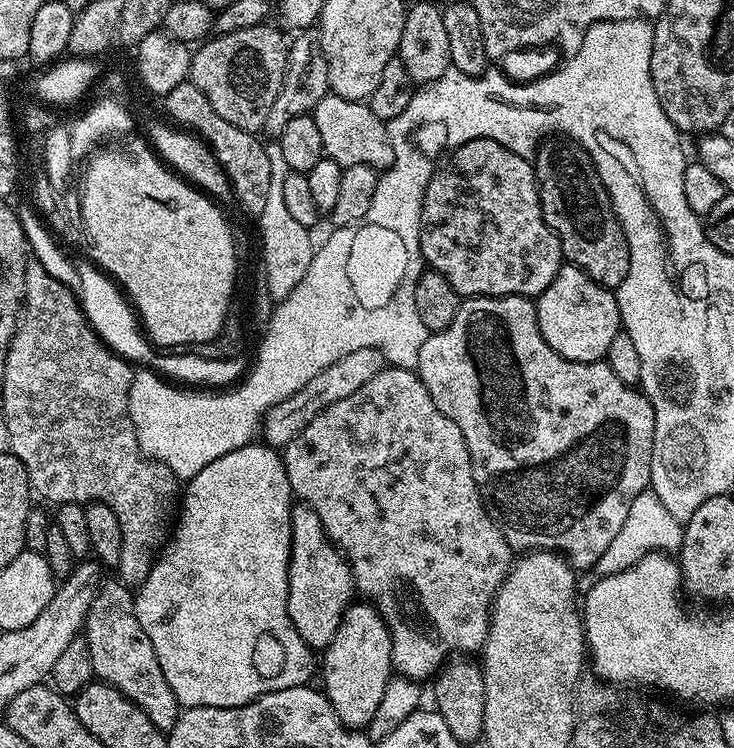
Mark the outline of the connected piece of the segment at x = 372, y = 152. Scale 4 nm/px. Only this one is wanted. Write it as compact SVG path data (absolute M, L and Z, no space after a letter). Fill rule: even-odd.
M326 95L310 115L322 130L322 146L327 159L338 162L341 168L350 166L370 166L377 170L387 170L394 162L394 146L390 146L388 126L385 121L370 110L363 100L347 100L341 96Z

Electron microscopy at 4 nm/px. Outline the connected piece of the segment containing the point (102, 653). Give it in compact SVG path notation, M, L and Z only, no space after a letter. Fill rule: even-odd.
M116 578L109 584L108 581L101 583L100 593L84 619L82 636L88 641L93 677L126 694L154 722L158 731L171 732L182 709L178 698L174 698L174 690L170 690L170 682L166 682L166 674L162 674L162 666L158 666L158 654L154 654L154 646L146 638L142 622L138 622L134 592L129 585Z

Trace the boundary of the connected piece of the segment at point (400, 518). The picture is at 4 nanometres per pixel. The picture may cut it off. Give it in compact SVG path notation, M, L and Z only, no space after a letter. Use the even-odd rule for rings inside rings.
M386 366L366 386L354 390L347 398L334 402L334 406L326 406L322 414L306 426L282 449L286 478L290 478L292 495L297 501L309 504L322 518L322 526L330 537L336 549L348 560L352 571L352 587L360 592L365 601L380 612L392 639L392 666L399 675L407 680L417 682L431 681L444 666L445 660L457 654L476 654L483 649L488 637L488 623L492 620L492 601L496 591L508 576L508 570L514 563L514 550L501 534L496 521L492 519L484 500L480 497L478 486L474 482L474 470L470 462L470 450L466 450L466 438L462 438L462 430L434 406L434 398L430 398L430 390L411 368L393 368Z

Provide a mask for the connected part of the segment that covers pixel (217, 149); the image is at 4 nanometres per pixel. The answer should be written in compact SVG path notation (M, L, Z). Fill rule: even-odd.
M191 82L174 86L170 94L162 97L162 104L168 111L166 116L169 121L191 130L212 149L221 170L225 172L234 200L237 200L252 218L259 218L270 191L270 158L266 154L262 140L259 140L261 137L255 132L238 130L238 126L230 126L230 122L226 122L226 118L221 118L215 112L214 106L206 102L206 94L202 94L202 90L198 90L198 86Z

